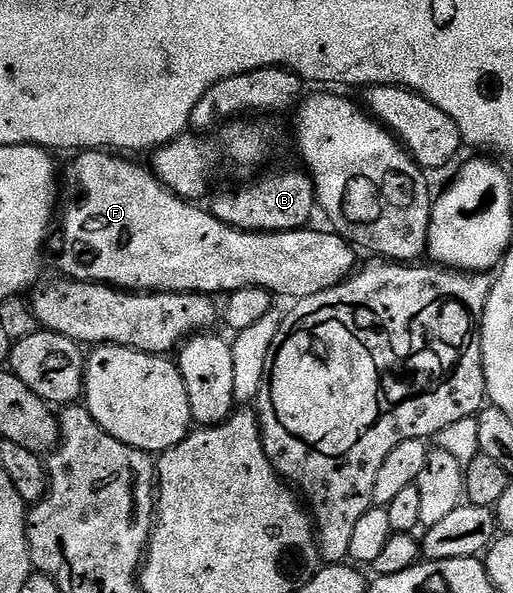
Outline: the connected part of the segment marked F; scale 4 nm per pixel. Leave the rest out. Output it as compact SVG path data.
M84 150L79 153L80 156L68 168L68 173L63 173L62 184L68 187L68 205L63 205L62 216L64 212L64 249L60 252L60 268L65 277L73 280L86 280L98 284L110 284L121 290L135 290L138 292L202 292L205 294L227 294L237 292L243 288L264 288L267 292L280 296L292 296L299 298L318 294L322 290L330 290L338 286L352 275L357 267L357 253L350 247L349 241L335 231L328 232L308 232L307 227L296 229L295 232L243 232L237 228L232 228L229 224L224 224L213 216L207 207L199 208L199 203L185 200L183 196L178 196L171 192L151 167L135 164L135 159L125 158L120 154L113 154L108 150Z

